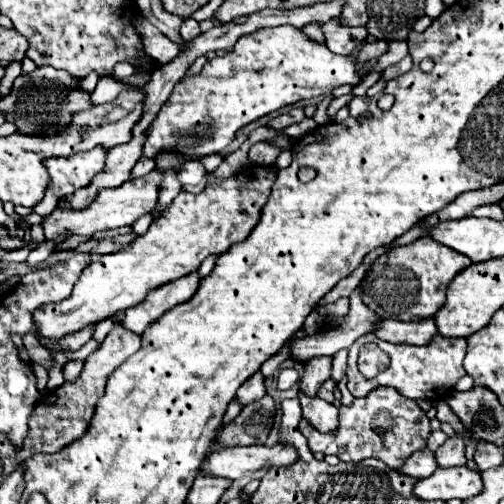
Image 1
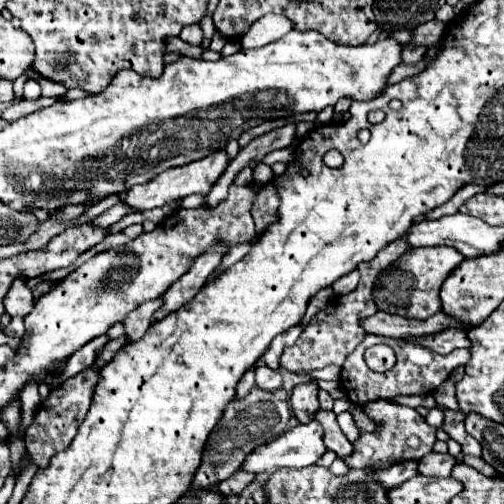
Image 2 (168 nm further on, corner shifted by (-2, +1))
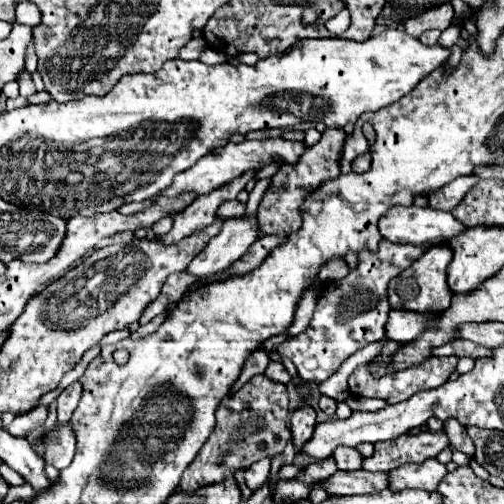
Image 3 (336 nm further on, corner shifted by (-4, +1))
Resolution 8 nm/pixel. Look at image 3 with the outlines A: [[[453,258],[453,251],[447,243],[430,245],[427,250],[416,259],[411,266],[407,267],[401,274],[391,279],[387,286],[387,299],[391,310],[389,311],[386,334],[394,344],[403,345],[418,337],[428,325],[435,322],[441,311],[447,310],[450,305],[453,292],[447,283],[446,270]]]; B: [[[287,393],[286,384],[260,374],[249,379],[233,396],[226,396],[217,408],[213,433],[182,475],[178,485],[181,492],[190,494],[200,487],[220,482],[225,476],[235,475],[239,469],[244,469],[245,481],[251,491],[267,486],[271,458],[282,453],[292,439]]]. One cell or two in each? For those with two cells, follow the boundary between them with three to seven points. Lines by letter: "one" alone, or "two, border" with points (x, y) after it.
A: two, border (391, 310), (397, 308), (413, 310), (418, 313), (437, 314)
B: two, border (270, 458), (260, 458), (243, 468)

